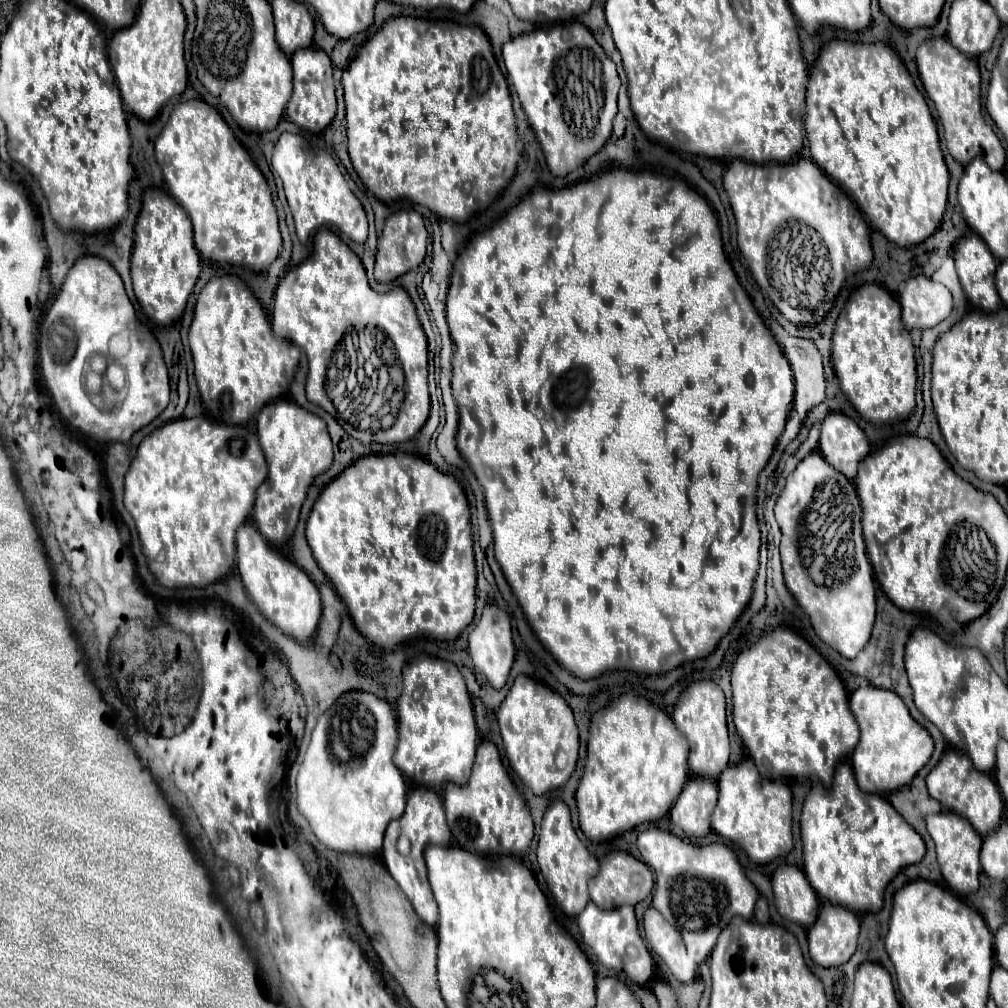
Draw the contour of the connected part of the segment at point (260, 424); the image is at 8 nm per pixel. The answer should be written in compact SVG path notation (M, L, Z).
M275 400L261 408L257 416L257 436L269 464L269 476L257 490L253 520L271 546L281 546L293 536L301 504L315 476L333 464L333 444L325 422L293 400Z

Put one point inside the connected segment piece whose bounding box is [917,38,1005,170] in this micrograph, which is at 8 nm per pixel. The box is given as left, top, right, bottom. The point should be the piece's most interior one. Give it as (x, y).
(952, 81)

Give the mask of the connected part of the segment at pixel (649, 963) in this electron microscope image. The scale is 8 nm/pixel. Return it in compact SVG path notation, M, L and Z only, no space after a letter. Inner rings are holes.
M589 902L583 912L577 916L577 926L583 936L583 942L591 948L591 952L597 956L597 960L617 972L623 972L627 980L645 986L647 980L653 976L653 958L639 936L637 920L633 906L621 906L615 910L601 910L593 902Z

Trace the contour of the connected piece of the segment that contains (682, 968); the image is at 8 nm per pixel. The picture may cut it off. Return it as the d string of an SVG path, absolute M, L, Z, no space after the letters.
M653 906L645 912L643 928L653 952L663 958L663 962L681 982L691 982L697 974L697 964L687 958L681 934Z

